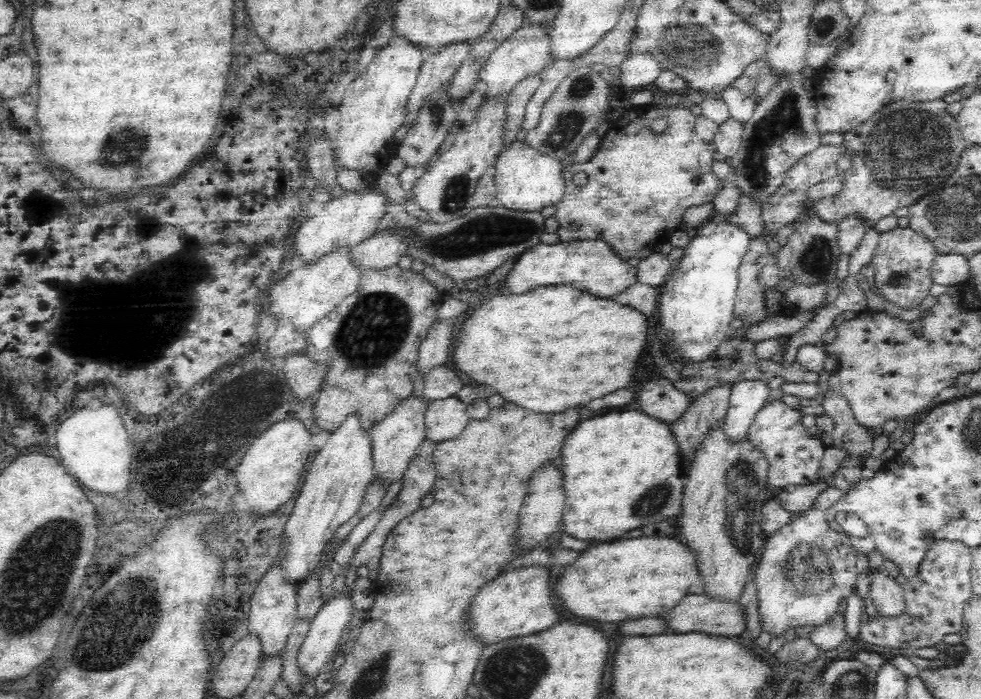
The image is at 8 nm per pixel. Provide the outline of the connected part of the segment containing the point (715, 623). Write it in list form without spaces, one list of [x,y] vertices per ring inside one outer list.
[[[690,595],[662,616],[666,634],[700,633],[730,637],[745,632],[743,612],[738,602],[712,601]]]

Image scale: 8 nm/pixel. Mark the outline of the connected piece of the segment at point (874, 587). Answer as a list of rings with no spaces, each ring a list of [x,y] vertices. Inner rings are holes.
[[[868,571],[870,579],[870,595],[877,614],[882,618],[900,618],[905,609],[905,597],[903,586],[896,579],[890,578],[877,571]]]

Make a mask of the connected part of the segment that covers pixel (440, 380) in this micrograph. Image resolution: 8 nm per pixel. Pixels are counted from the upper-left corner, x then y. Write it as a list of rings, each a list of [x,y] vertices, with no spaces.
[[[438,366],[426,374],[422,396],[428,401],[444,400],[455,395],[463,385],[452,369]]]

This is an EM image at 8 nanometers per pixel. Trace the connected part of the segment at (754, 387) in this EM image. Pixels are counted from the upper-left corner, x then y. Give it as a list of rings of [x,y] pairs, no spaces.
[[[744,380],[731,388],[726,414],[721,424],[726,442],[736,445],[747,440],[750,423],[767,402],[771,382],[766,380]]]

